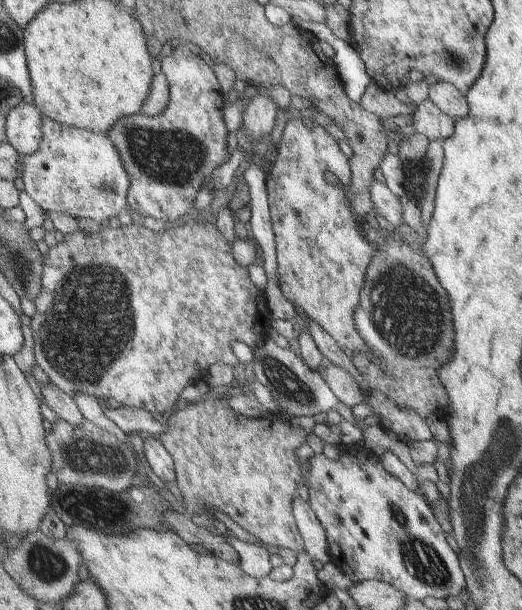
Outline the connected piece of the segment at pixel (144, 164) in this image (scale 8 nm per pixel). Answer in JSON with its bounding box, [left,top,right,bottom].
[107,45,230,224]

